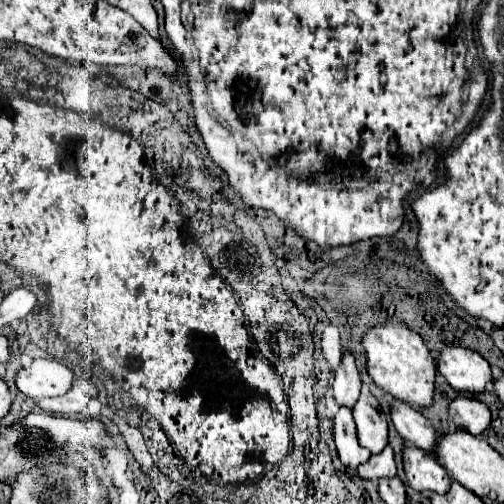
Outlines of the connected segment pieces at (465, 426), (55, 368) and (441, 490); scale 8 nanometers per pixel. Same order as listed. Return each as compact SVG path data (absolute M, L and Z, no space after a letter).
M458 396L450 404L450 420L454 428L482 436L490 426L490 410L474 396Z
M38 358L16 376L18 390L28 398L62 396L72 386L72 370L60 362Z
M416 446L404 448L404 472L408 486L422 494L446 494L450 476L442 464L430 454L422 454Z

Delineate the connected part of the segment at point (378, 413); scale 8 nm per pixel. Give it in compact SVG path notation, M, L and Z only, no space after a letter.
M360 394L352 412L358 428L360 446L366 446L368 450L372 450L372 454L382 452L388 444L388 424L378 400L372 394Z

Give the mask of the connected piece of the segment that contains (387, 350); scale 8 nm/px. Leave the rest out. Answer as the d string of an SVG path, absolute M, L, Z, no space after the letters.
M386 322L374 326L364 336L364 350L368 356L368 374L370 378L396 400L412 406L412 408L428 408L434 402L434 378L436 378L436 362L432 360L430 350L422 342L422 338L408 330L402 322Z

